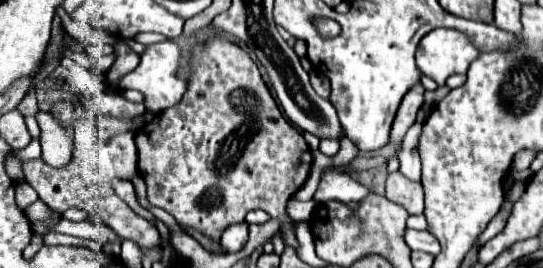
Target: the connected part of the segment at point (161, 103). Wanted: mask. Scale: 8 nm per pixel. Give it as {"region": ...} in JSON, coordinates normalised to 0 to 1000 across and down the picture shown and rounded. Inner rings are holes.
{"region":[[[311,149],[267,172],[267,194],[260,201],[256,246],[245,269],[238,269],[223,291],[219,328],[223,336],[241,328],[241,336],[260,343],[267,358],[267,396],[282,418],[300,418],[300,410],[322,396],[341,343],[341,299],[322,291],[322,269],[326,269],[326,246],[330,246],[330,209],[333,209],[330,172],[311,157]]]}

